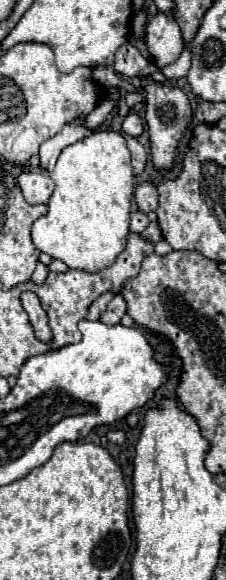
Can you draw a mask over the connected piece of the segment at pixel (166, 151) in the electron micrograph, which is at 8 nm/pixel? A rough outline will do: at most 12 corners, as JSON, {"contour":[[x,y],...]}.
{"contour":[[151,83],[145,121],[153,165],[171,167],[191,125],[187,95]]}

